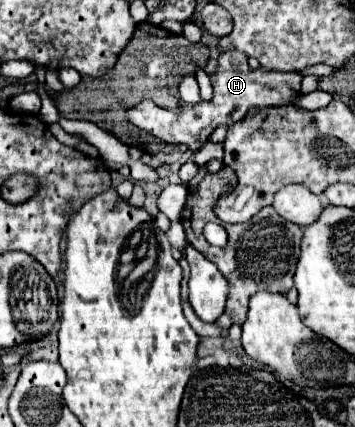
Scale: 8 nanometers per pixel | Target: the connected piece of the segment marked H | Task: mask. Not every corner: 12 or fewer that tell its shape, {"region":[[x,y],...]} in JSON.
{"region":[[228,50],[212,102],[128,110],[138,128],[198,152],[252,106],[300,96],[298,72],[252,70]]}

